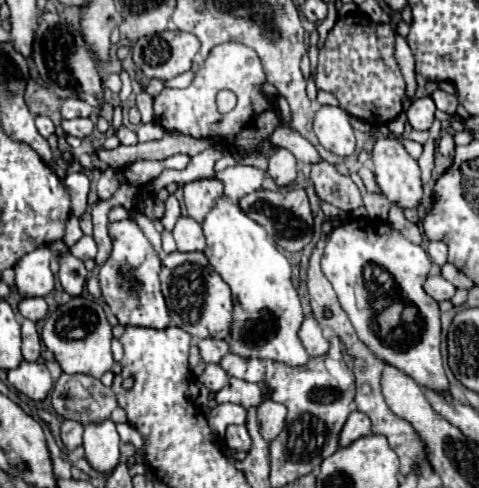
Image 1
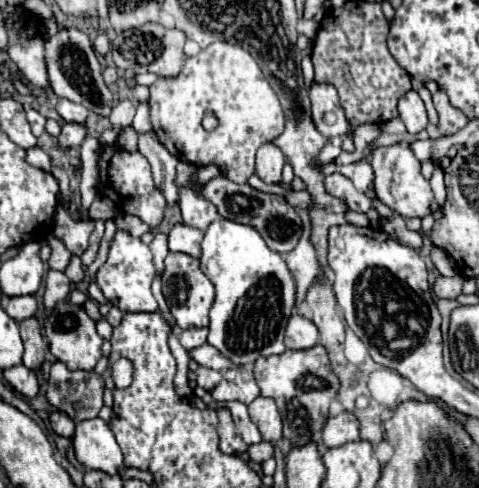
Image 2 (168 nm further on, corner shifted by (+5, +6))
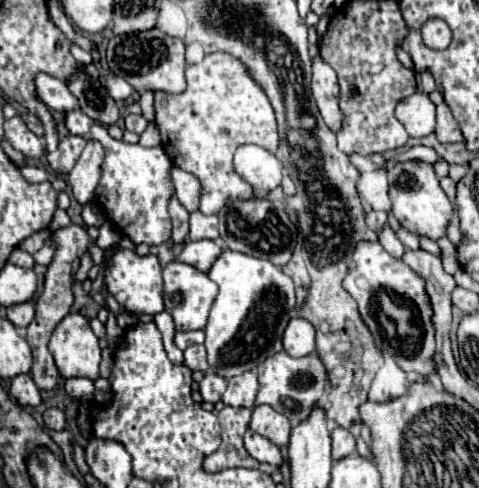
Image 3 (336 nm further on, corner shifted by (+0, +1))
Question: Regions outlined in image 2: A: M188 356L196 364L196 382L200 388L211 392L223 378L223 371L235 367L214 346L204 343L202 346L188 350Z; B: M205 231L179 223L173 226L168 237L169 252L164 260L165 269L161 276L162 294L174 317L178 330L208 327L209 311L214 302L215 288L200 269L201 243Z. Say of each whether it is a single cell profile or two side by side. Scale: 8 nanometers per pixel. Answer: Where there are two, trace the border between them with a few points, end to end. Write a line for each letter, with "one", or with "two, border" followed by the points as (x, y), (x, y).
A: two, border (196, 366), (211, 367), (221, 372)
B: two, border (169, 252), (181, 251), (198, 259)

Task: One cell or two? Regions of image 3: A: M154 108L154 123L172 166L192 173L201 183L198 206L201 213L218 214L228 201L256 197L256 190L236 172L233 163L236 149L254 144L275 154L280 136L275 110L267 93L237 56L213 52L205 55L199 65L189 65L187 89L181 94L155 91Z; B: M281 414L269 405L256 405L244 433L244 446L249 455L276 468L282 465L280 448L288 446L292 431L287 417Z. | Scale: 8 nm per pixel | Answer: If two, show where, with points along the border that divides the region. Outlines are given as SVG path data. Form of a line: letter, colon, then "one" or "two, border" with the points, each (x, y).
A: one
B: two, border (248, 428), (266, 436), (280, 447)

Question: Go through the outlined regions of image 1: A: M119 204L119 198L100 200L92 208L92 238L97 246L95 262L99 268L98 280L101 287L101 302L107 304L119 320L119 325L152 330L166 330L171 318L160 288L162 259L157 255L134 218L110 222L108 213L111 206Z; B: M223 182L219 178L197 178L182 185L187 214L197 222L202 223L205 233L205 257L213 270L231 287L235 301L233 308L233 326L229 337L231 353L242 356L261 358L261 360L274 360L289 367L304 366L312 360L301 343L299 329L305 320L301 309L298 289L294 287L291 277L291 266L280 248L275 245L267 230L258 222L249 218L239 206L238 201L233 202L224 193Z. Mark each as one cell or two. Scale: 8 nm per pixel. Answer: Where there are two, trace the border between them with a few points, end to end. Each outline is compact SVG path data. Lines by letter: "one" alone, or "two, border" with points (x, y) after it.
A: two, border (109, 221), (107, 223), (107, 233), (111, 241), (111, 250), (100, 266)
B: two, border (223, 193), (214, 200), (214, 204), (202, 219), (202, 223)

